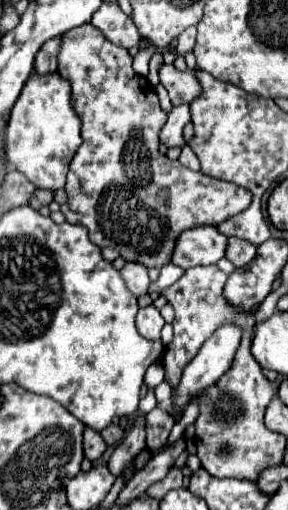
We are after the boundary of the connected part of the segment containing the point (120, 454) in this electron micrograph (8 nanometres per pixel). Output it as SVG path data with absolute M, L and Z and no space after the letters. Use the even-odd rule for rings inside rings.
M140 414L132 426L132 430L126 434L126 438L120 442L120 446L112 452L110 460L108 460L108 468L114 476L120 476L126 466L130 466L130 462L146 448L144 442L146 434L144 434L144 414Z

